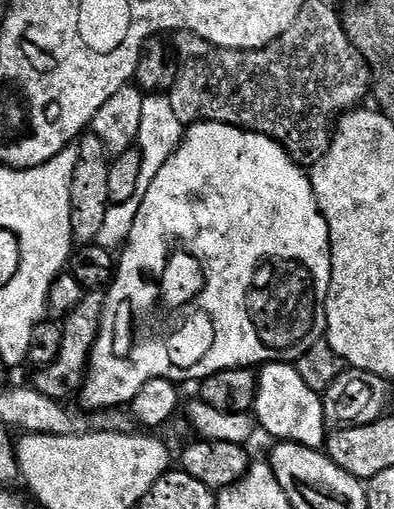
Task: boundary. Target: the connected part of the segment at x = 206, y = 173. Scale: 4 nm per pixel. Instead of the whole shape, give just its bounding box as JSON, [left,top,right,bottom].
[78,122,332,413]

